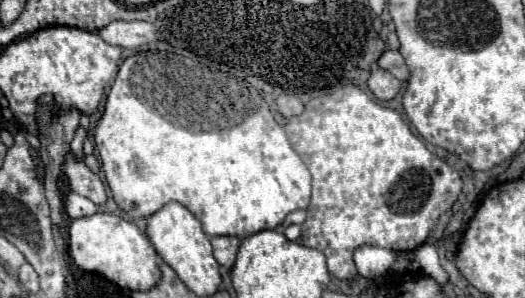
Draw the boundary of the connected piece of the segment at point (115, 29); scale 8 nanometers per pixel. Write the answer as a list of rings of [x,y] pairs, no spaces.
[[[111,21],[101,29],[101,39],[109,45],[135,49],[157,39],[157,29],[147,21]]]

